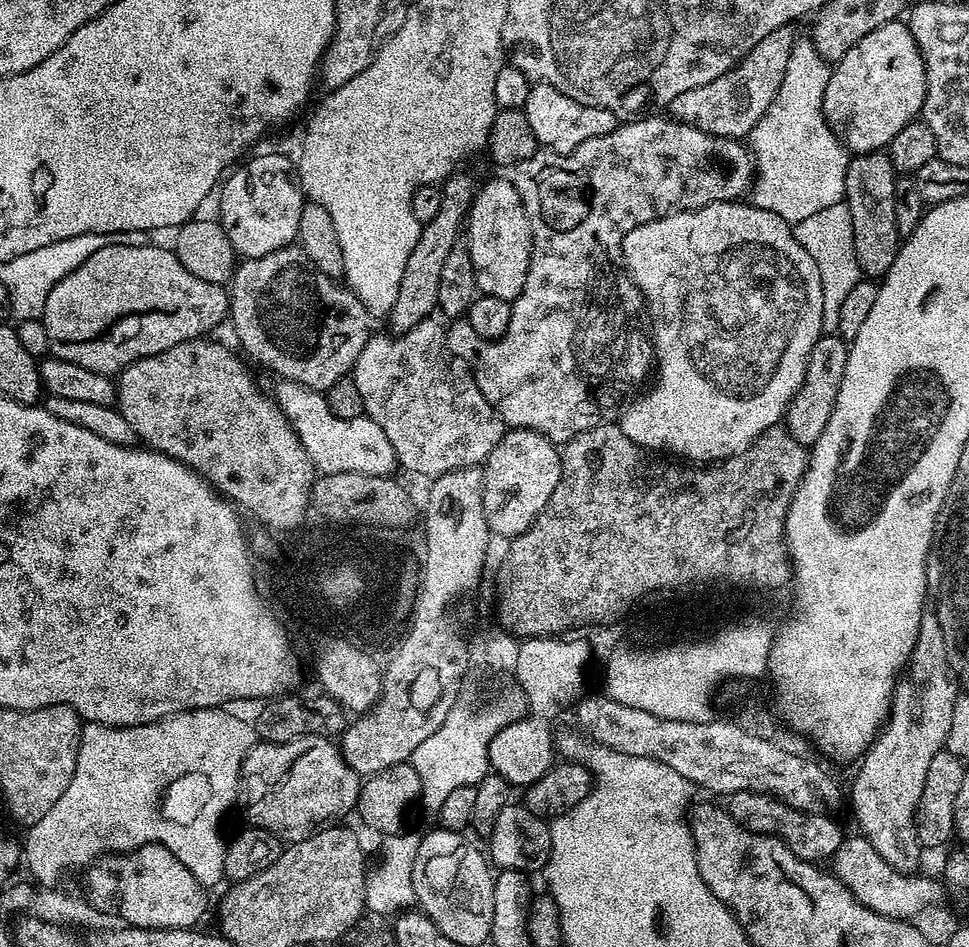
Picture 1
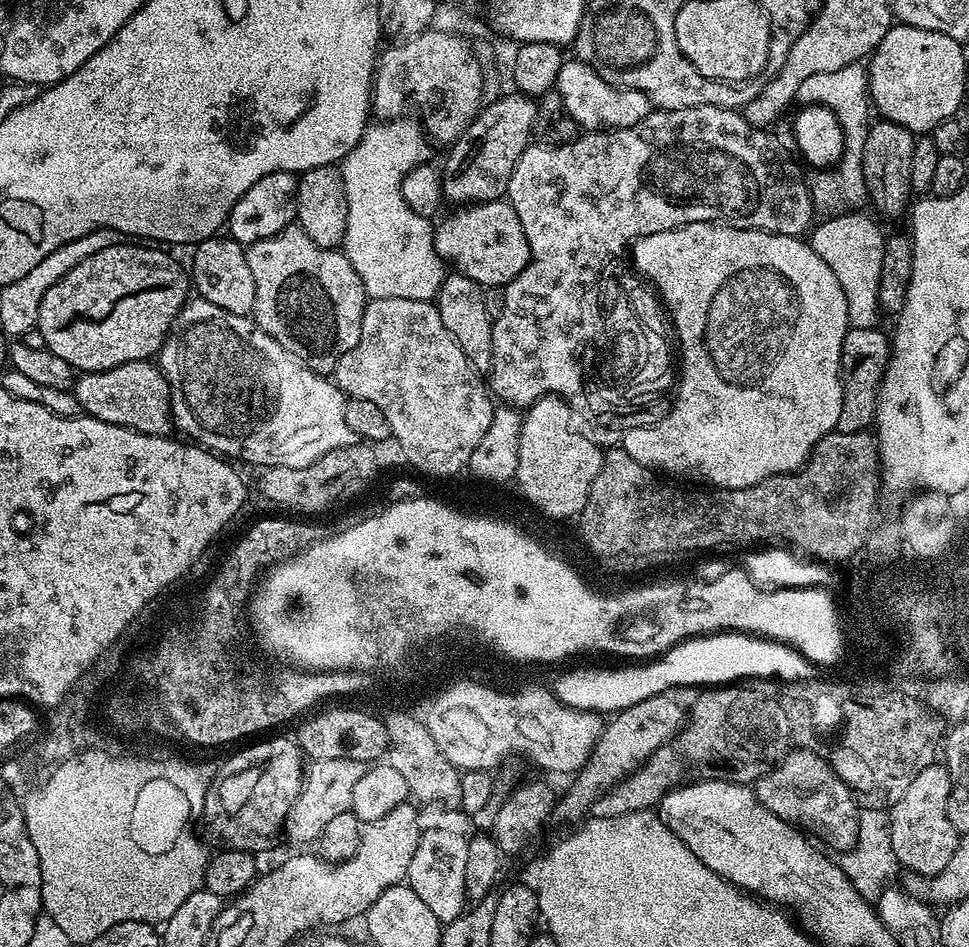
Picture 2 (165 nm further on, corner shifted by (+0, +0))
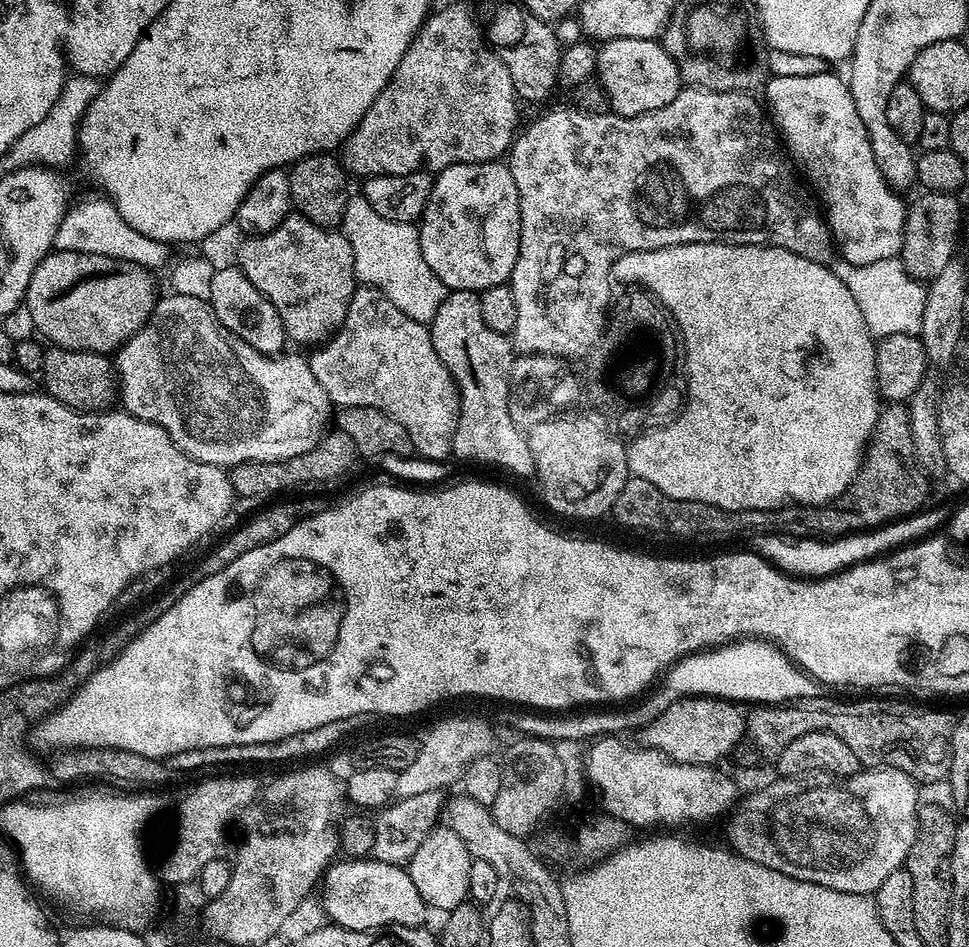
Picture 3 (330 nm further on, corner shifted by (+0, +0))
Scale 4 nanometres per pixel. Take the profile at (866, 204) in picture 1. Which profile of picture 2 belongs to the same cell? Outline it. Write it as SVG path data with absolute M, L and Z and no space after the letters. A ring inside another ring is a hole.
M883 118L877 119L868 129L862 151L862 174L867 188L867 199L884 216L900 216L904 211L904 215L909 211L908 195L912 192L911 176L912 163L916 160L916 140L917 137L908 128Z

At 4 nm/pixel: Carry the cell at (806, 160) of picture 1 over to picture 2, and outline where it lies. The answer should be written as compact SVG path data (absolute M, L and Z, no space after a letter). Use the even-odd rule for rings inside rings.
M828 72L826 74L811 75L810 78L806 78L799 84L799 94L797 99L806 106L823 106L831 109L833 113L838 117L844 136L844 150L839 161L839 164L827 172L819 173L819 176L814 182L811 181L810 191L812 194L813 207L824 216L835 215L841 213L844 209L856 210L863 207L863 203L867 201L867 188L865 186L865 178L862 174L862 151L866 142L866 134L870 127L871 118L868 114L868 108L870 112L870 98L869 95L865 96L832 96L836 92L832 92L832 84L836 80L834 78L828 78Z

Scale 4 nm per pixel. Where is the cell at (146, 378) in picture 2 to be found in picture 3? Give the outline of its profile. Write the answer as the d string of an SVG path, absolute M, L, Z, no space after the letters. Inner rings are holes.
M49 347L45 354L43 378L43 391L47 395L78 412L103 412L111 409L118 400L116 369L103 352L72 352L68 348Z

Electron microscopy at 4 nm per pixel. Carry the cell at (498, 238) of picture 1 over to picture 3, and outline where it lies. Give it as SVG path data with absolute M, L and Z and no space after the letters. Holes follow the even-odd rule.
M489 162L487 164L455 164L449 168L443 168L435 177L432 193L428 199L428 205L424 207L424 215L418 221L420 229L420 245L422 246L422 258L426 258L426 266L434 270L434 274L444 284L445 289L457 292L485 292L490 286L508 284L512 279L512 271L518 258L520 249L520 195L514 186L512 172L504 162Z

